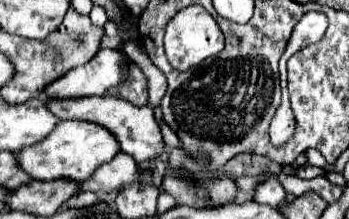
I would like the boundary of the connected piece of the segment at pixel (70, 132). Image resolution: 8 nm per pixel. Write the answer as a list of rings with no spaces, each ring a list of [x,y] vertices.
[[[72,119],[72,121],[62,121],[44,141],[24,147],[16,157],[18,165],[34,179],[52,181],[66,177],[82,183],[82,179],[88,179],[102,163],[108,163],[118,153],[120,153],[118,139],[114,139],[114,135],[106,131],[106,127],[98,127],[98,123]]]

